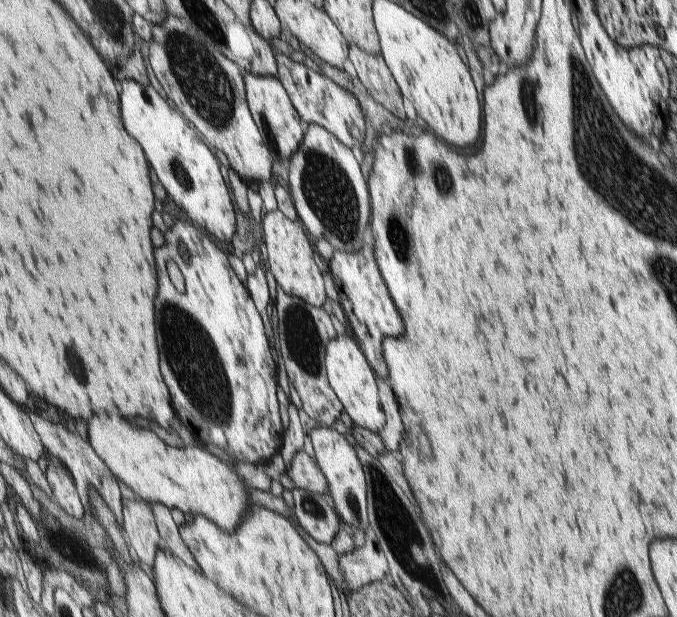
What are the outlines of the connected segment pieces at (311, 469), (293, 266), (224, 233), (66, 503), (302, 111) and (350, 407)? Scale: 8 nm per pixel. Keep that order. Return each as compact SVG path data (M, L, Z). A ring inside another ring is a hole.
M302 449L294 455L287 469L287 474L296 488L308 490L308 492L314 492L314 494L326 494L330 487L318 463L316 463L316 460L310 458Z
M280 209L268 212L261 219L262 228L264 228L264 244L268 250L268 266L270 266L270 272L276 279L278 286L290 296L296 296L312 306L324 308L322 304L327 298L325 283L322 279L322 272L316 264L312 244L306 236L307 232L298 221L289 220Z
M136 80L124 82L122 100L124 100L124 122L128 124L128 130L132 132L132 136L136 136L150 166L156 168L156 174L158 174L162 186L166 188L168 196L176 202L176 206L180 206L190 216L190 220L196 226L204 228L208 234L212 234L220 242L222 240L230 242L234 236L234 230L236 230L236 210L234 210L226 180L220 174L218 160L210 152L210 148L200 140L194 126L190 126L190 122L186 122L185 116L182 116L180 112L176 112L172 106L168 106L168 102L154 90L154 87L140 86Z
M50 462L47 475L54 489L55 500L63 510L75 518L84 518L88 512L71 472Z
M276 54L278 78L282 86L286 89L296 112L306 124L324 124L328 132L336 132L340 136L340 142L348 145L348 148L357 148L361 151L367 137L366 118L362 114L360 104L356 96L351 92L338 86L330 78L326 78L322 73L306 67L304 64L292 61L290 57Z
M351 333L338 335L326 344L324 364L326 364L330 386L334 389L342 403L343 410L348 413L354 425L379 433L384 428L384 412L378 400L376 378Z

